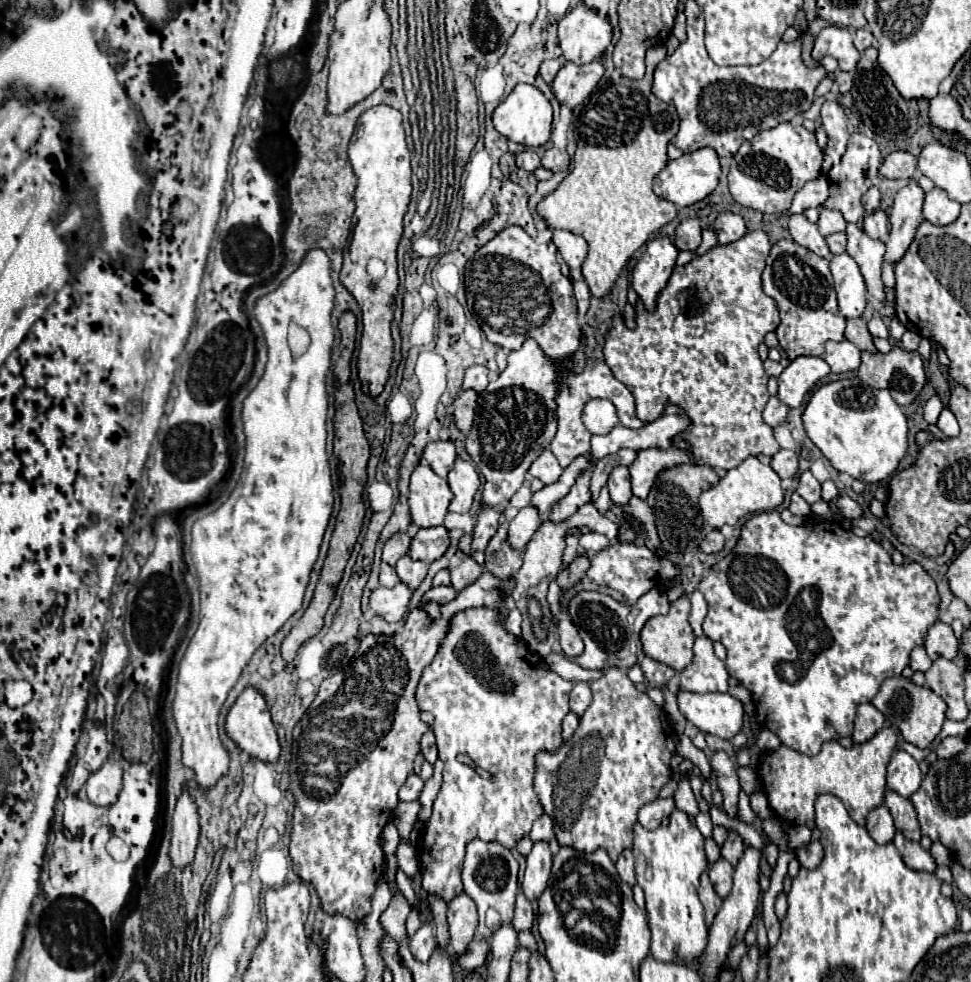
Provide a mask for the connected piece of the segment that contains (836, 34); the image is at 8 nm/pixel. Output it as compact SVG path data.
M829 25L817 35L811 55L815 61L819 61L825 55L835 57L841 71L855 71L861 59L861 53L853 45L851 31L837 25Z

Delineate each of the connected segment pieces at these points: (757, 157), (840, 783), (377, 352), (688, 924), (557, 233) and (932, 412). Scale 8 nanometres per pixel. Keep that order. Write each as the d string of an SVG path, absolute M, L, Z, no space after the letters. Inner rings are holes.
M789 121L775 129L761 131L753 141L739 147L729 171L729 191L737 203L761 213L783 213L791 207L793 195L821 173L823 151L815 141L815 133L803 125Z
M891 727L881 729L867 743L853 745L851 749L839 745L837 741L825 743L821 753L815 757L807 757L795 749L789 749L787 745L779 745L775 751L763 757L757 769L757 777L763 783L763 793L775 815L787 821L791 827L815 827L815 799L823 793L839 797L851 819L859 825L865 825L869 811L883 803L885 767L895 747L897 733Z
M375 105L367 109L359 117L355 133L351 137L349 159L357 175L357 191L355 191L357 209L355 209L353 237L347 255L343 259L339 279L345 285L345 289L357 299L363 313L363 335L357 367L363 391L375 397L383 391L393 361L391 321L399 285L397 243L403 235L403 215L407 211L411 195L411 159L399 109L389 105ZM371 257L379 257L387 265L387 273L381 279L373 279L367 273L367 263Z
M673 811L667 827L653 831L643 825L635 825L635 871L637 885L645 893L645 907L651 927L651 955L659 961L673 961L691 965L707 945L705 911L697 897L699 877L707 869L703 853L703 835L683 811ZM659 831L659 833L657 833Z
M553 229L553 243L557 245L557 251L561 253L563 261L569 265L569 279L579 281L581 279L581 265L587 257L587 241L579 235L573 235L569 231Z
M933 395L933 397L927 401L927 405L925 405L925 421L927 421L927 423L935 423L937 417L939 417L939 413L941 413L941 409L943 409L941 399L939 399L937 395Z

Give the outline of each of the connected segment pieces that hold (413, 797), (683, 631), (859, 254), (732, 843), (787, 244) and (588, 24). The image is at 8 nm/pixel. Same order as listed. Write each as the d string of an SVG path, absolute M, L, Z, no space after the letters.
M411 775L399 789L399 801L417 801L421 789L423 789L423 779L419 775Z
M681 595L677 601L671 603L671 609L669 613L665 615L655 615L651 617L645 627L641 629L641 645L643 645L643 653L649 655L651 659L675 669L677 673L681 673L693 659L693 641L695 641L695 635L693 635L693 629L687 621L689 617L689 611L691 611L691 605L689 605L689 597L687 595Z
M847 223L845 233L847 233L847 253L857 261L865 277L869 295L883 303L885 295L881 281L881 263L885 255L885 243L881 239L871 239L857 223Z
M729 831L729 837L727 837L727 841L723 843L723 847L721 847L721 855L735 867L735 863L737 863L739 857L743 855L743 849L745 849L743 839L741 839L735 831Z
M777 241L767 257L767 267L761 277L763 291L775 299L781 315L777 327L777 337L781 349L793 361L799 355L823 355L825 343L829 339L843 341L845 317L839 313L837 295L833 289L833 277L829 271L829 261L815 255L813 251L797 245L795 241Z
M583 3L559 21L559 47L571 63L591 63L613 39L613 29L605 17L599 17Z

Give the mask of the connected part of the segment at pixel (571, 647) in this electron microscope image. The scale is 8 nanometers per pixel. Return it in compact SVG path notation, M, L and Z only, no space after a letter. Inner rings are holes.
M561 613L559 623L557 623L557 633L559 633L561 649L567 657L577 657L577 655L583 653L583 641L581 641L579 633L575 631L567 613Z

